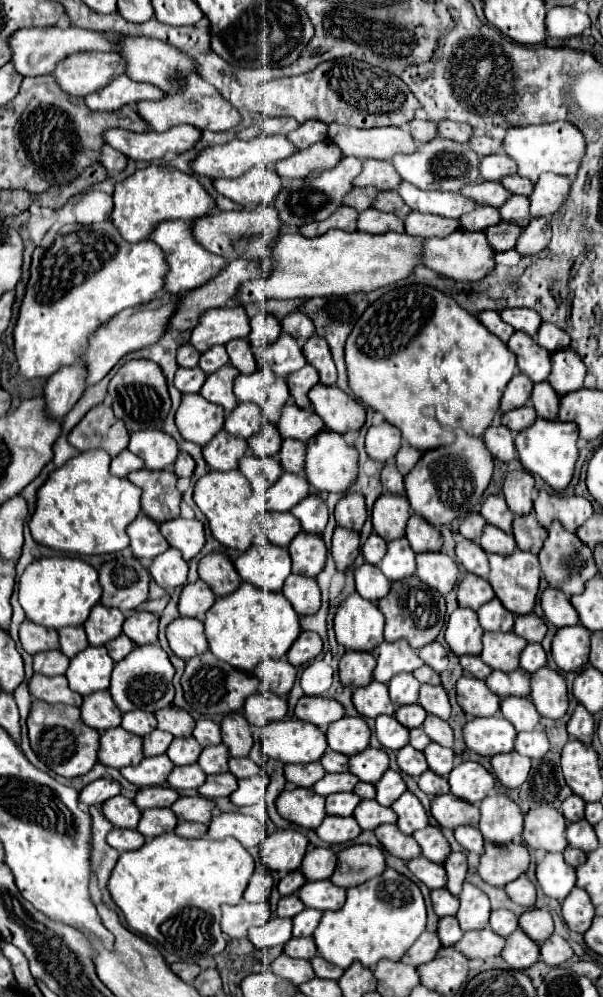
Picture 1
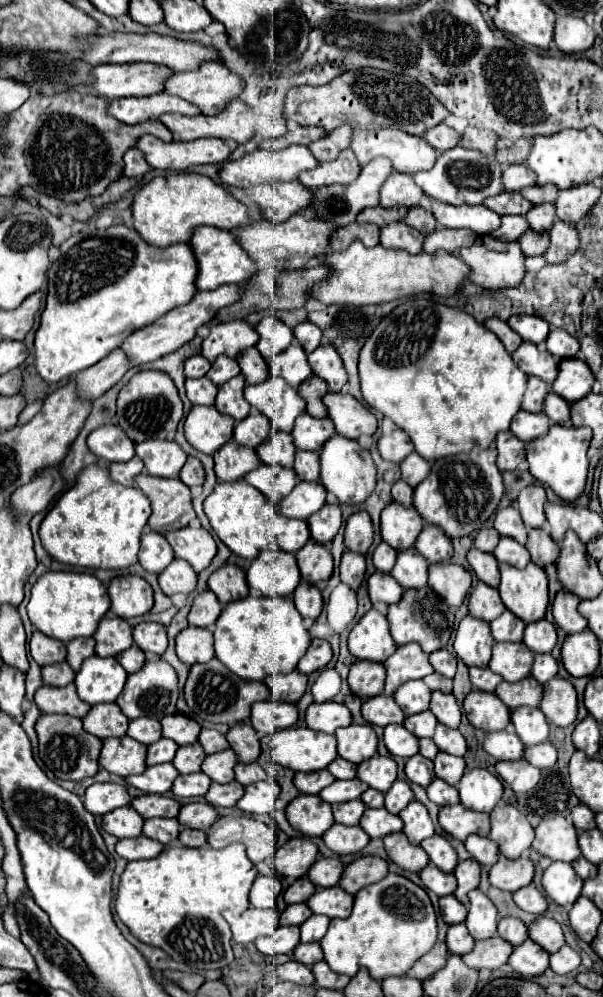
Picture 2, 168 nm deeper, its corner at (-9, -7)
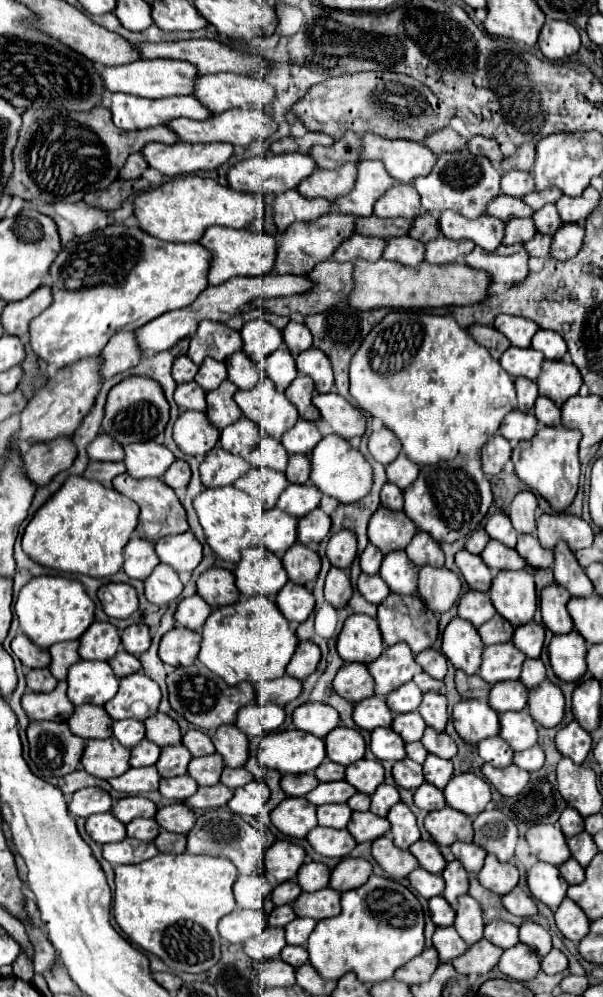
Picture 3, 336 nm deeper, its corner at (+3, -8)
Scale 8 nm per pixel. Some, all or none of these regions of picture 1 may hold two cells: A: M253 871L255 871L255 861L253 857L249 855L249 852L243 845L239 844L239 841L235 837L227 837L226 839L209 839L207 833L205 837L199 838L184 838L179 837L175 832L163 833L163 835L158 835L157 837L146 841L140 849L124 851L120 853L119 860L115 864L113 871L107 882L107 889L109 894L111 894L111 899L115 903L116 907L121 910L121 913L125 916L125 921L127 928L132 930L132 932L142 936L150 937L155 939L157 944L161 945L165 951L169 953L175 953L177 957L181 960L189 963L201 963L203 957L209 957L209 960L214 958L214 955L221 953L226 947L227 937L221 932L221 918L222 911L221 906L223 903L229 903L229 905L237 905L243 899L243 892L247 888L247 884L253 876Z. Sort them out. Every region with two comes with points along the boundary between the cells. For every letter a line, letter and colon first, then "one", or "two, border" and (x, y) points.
A: one

